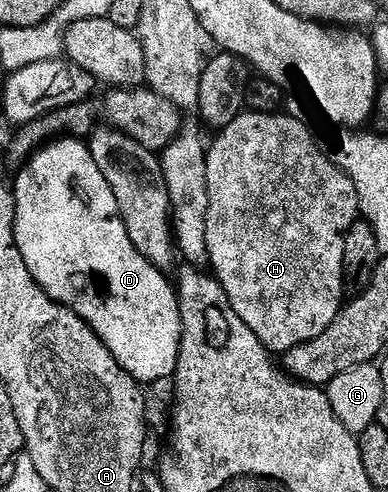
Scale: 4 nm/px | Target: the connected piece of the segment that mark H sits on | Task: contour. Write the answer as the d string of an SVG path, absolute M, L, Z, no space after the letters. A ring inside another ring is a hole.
M243 113L238 115L232 125L221 128L217 132L218 140L209 144L206 153L206 176L208 177L208 213L206 224L208 225L208 251L213 274L222 282L222 287L230 298L232 309L240 313L244 325L256 333L259 341L265 345L271 353L285 353L296 345L304 345L338 316L344 306L344 237L348 229L359 218L358 194L356 185L342 172L341 167L334 162L329 154L322 152L320 144L314 140L314 135L305 127L302 119L294 119L288 113L271 113L259 115L257 113Z

